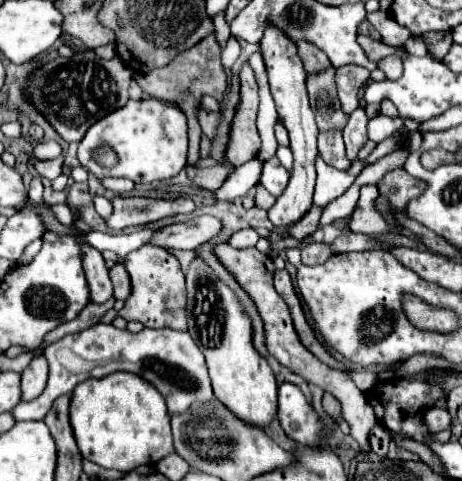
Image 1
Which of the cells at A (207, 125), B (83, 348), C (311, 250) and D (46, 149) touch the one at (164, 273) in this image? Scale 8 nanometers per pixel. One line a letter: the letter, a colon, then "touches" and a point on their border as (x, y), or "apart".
A: apart
B: touches (166, 327)
C: apart
D: apart

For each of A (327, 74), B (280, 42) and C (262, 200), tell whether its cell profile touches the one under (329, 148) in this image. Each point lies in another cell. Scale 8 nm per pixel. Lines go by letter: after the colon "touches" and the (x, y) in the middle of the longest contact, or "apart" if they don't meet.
A: touches (331, 128)
B: touches (316, 143)
C: apart

